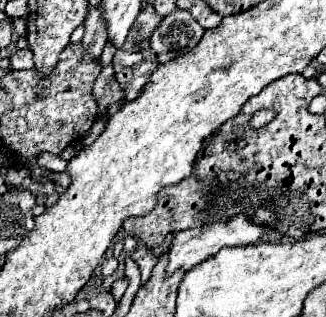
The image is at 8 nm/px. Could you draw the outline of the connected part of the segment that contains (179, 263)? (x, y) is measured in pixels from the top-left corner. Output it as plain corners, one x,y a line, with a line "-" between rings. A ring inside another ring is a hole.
237,216
229,222
217,222
217,224
205,224
201,228
193,228
193,230
183,230
183,232
175,232
165,254
169,256
169,264
167,264
167,274
171,276
177,270
191,270
195,264
211,258
213,254
217,254
221,248
225,246
247,246
257,242
263,236
263,228
257,224
249,224
249,220
245,220
245,216

